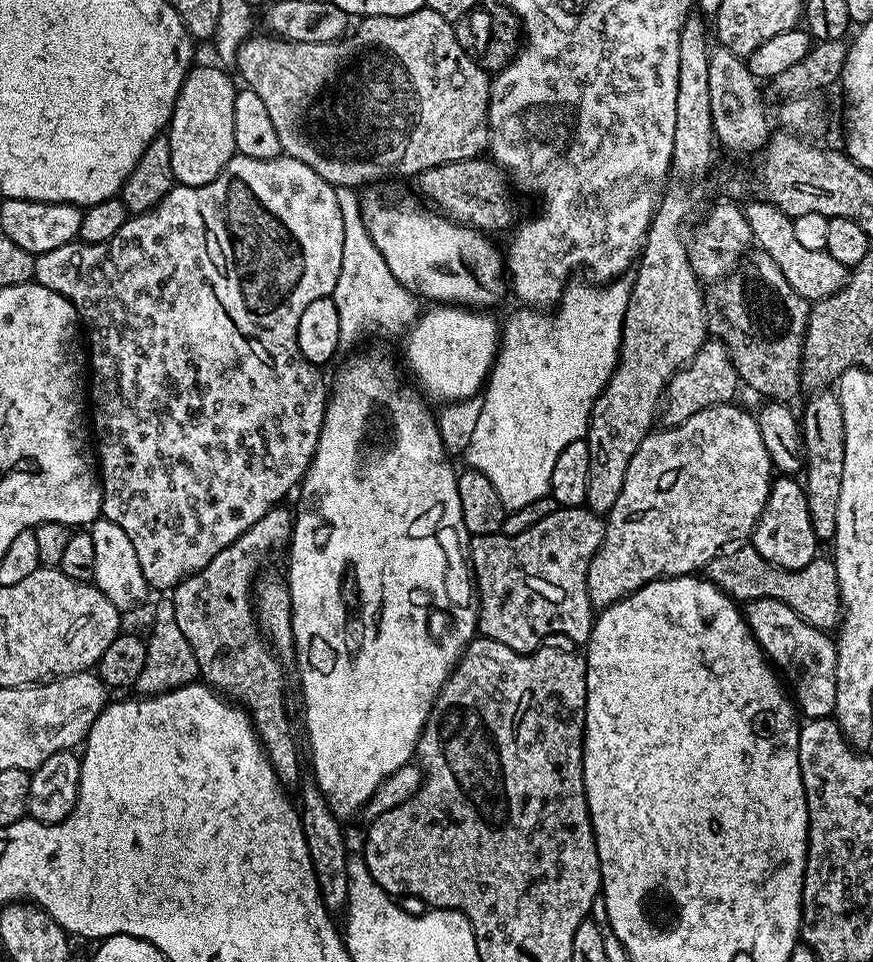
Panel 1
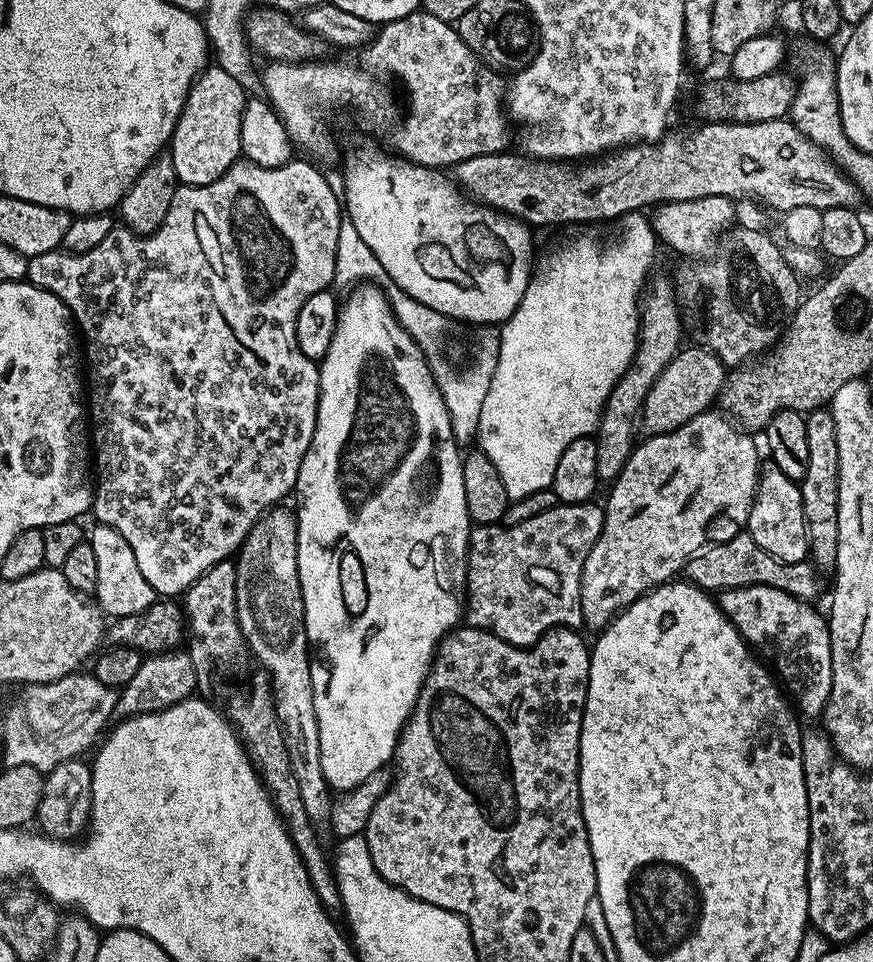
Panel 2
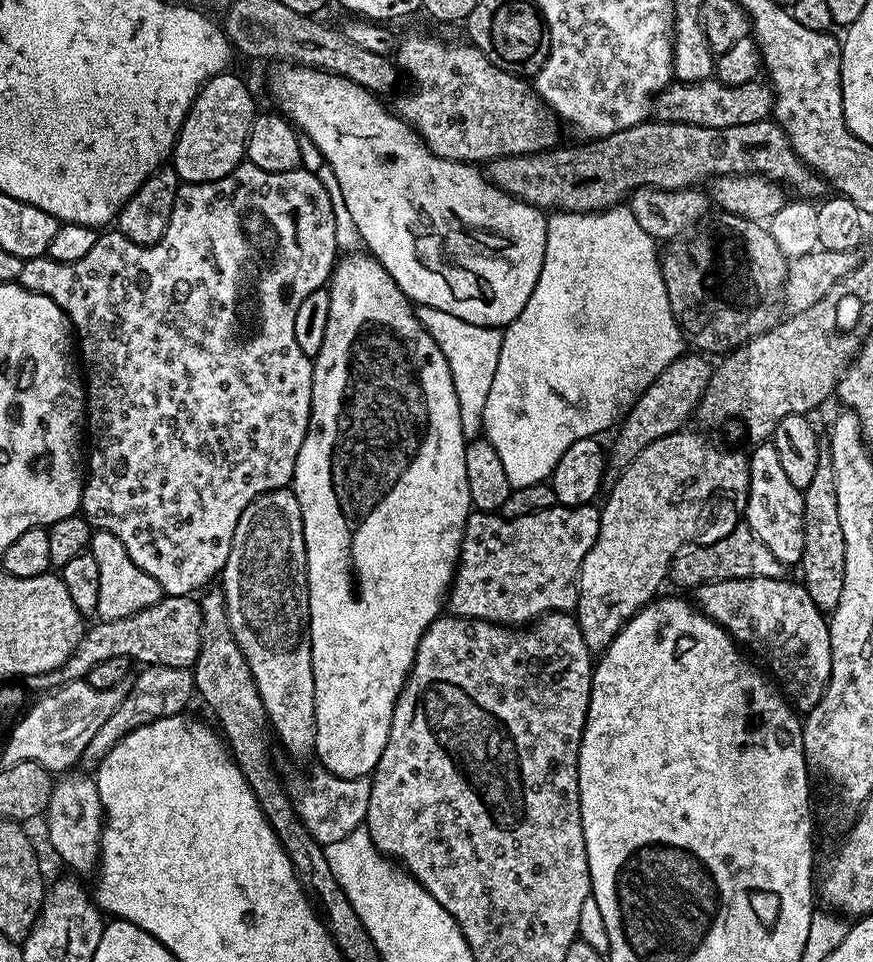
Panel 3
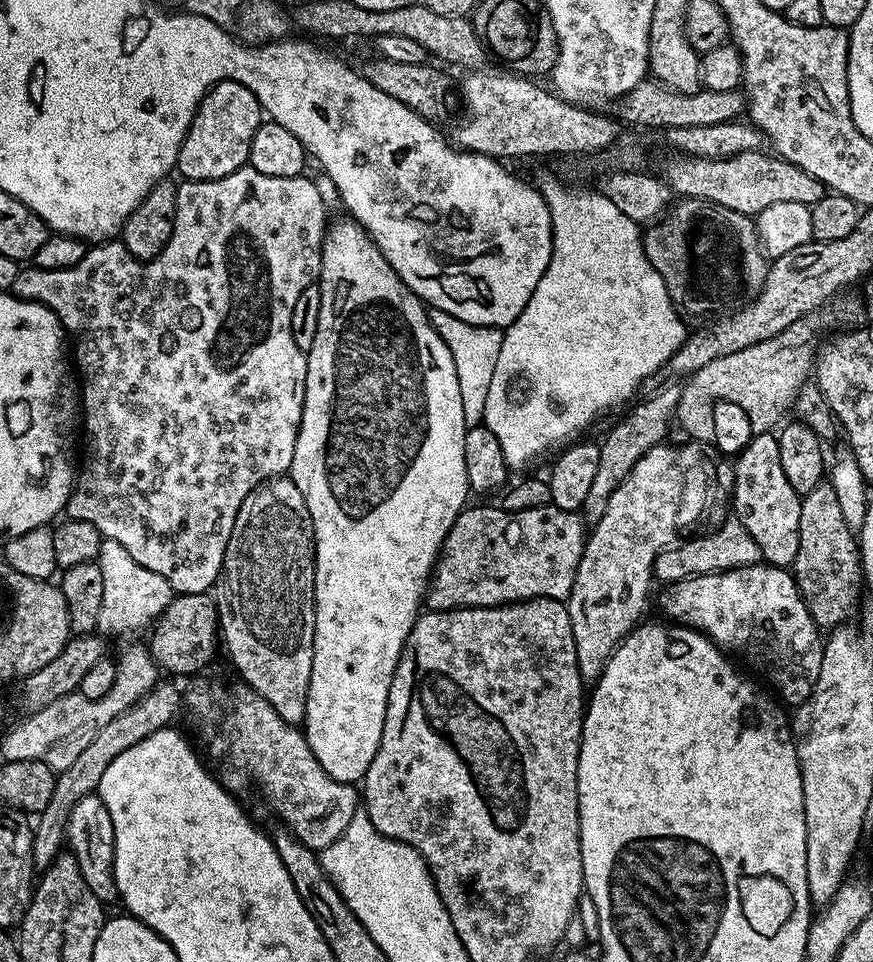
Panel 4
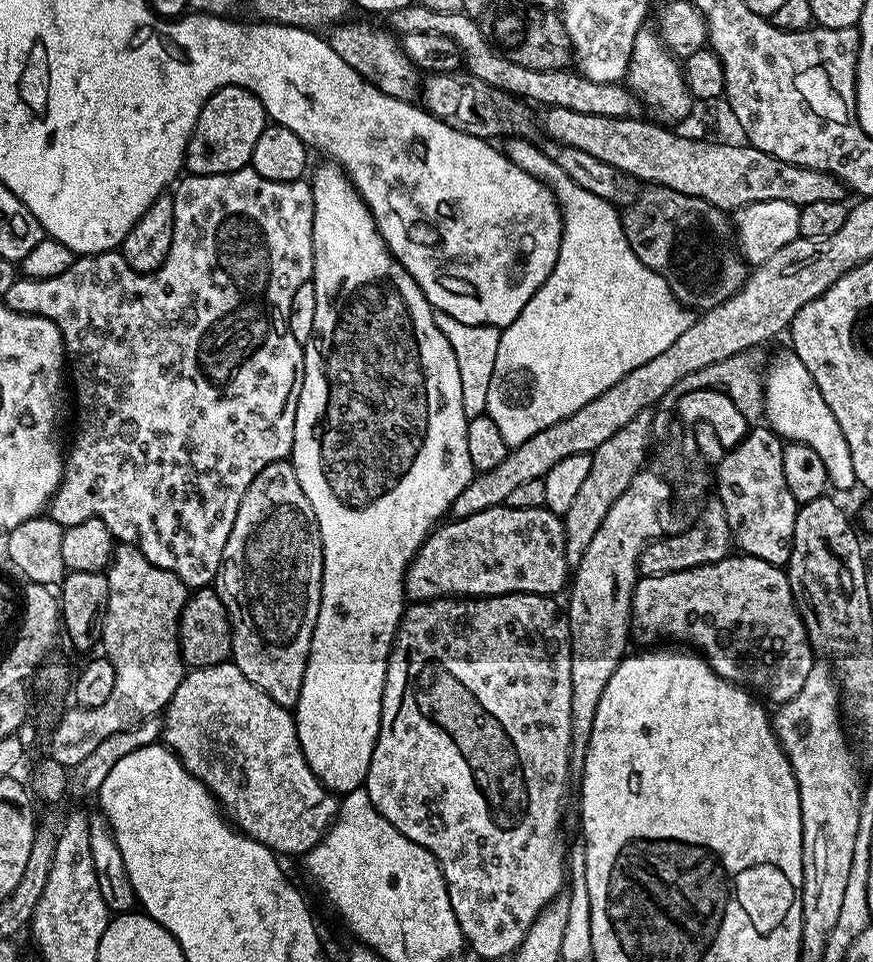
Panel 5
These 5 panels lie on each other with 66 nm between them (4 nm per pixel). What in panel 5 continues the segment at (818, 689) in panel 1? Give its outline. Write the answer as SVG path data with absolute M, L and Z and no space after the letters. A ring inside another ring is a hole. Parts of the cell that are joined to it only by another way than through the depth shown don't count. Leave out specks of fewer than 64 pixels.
M729 554L713 564L661 576L641 575L632 595L632 623L641 645L677 640L677 645L691 646L719 676L769 696L776 706L802 690L814 663L787 571L753 556Z

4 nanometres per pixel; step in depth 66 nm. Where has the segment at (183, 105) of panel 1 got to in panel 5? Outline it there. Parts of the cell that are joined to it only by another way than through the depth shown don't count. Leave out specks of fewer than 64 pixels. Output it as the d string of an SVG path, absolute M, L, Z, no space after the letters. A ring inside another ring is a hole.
M239 84L219 88L202 106L202 114L198 114L196 129L184 155L184 168L193 176L213 176L249 167L254 146L265 126L266 113L255 91Z

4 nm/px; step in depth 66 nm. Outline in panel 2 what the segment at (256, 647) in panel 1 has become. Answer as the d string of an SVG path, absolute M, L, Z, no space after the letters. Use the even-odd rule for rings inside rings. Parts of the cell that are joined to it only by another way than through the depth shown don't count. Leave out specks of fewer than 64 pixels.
M226 559L206 570L206 574L202 574L202 578L198 578L198 582L194 582L194 586L184 593L182 607L186 621L186 651L190 662L194 662L196 692L220 709L235 728L236 737L244 745L254 770L272 799L272 805L286 826L290 842L294 842L306 866L314 894L318 894L330 914L339 913L343 909L340 891L331 863L329 859L327 862L316 838L317 827L310 822L306 805L302 802L302 793L298 791L298 778L294 778L294 769L290 766L290 750L286 750L282 722L278 722L276 693L272 691L267 672L248 648L242 626L238 624L235 563Z

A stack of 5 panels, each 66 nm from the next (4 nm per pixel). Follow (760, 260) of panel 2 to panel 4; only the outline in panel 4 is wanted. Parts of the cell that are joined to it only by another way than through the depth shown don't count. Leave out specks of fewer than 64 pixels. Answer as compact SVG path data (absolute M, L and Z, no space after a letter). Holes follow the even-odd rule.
M684 198L679 203L675 205L676 216L669 215L653 223L642 236L646 258L650 266L658 270L658 278L662 278L676 311L689 321L707 321L731 313L733 309L745 307L748 301L760 293L770 267L764 249L760 246L760 239L756 237L753 217L738 214L738 210L726 210L726 206L718 206L709 200Z

